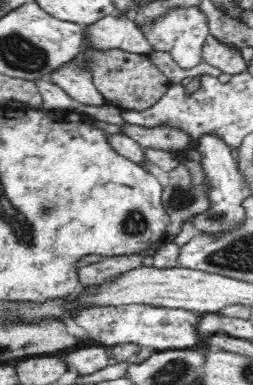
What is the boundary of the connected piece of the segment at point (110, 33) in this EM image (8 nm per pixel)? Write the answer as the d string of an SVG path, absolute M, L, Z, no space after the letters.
M106 16L95 24L84 26L84 28L85 44L82 51L86 49L86 43L94 45L93 48L103 48L103 50L121 48L134 54L149 54L156 51L130 19Z

